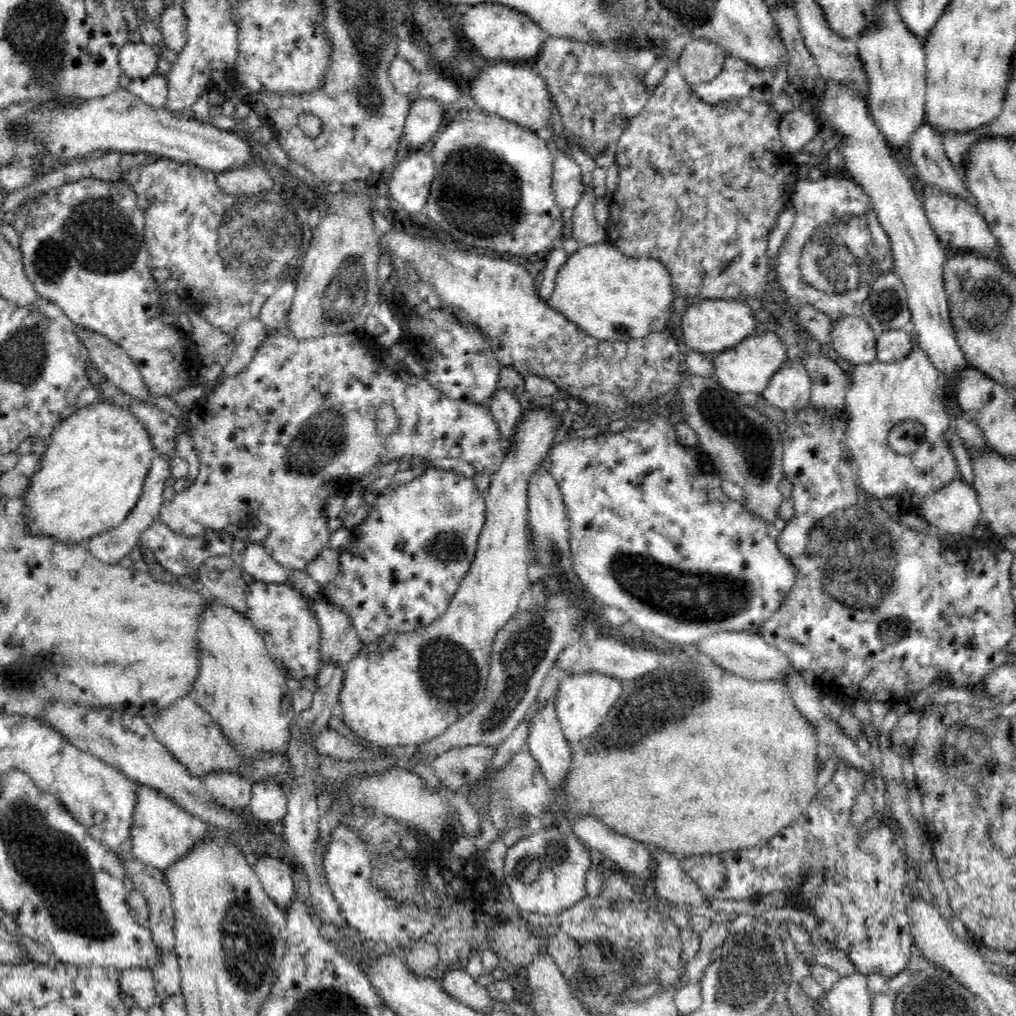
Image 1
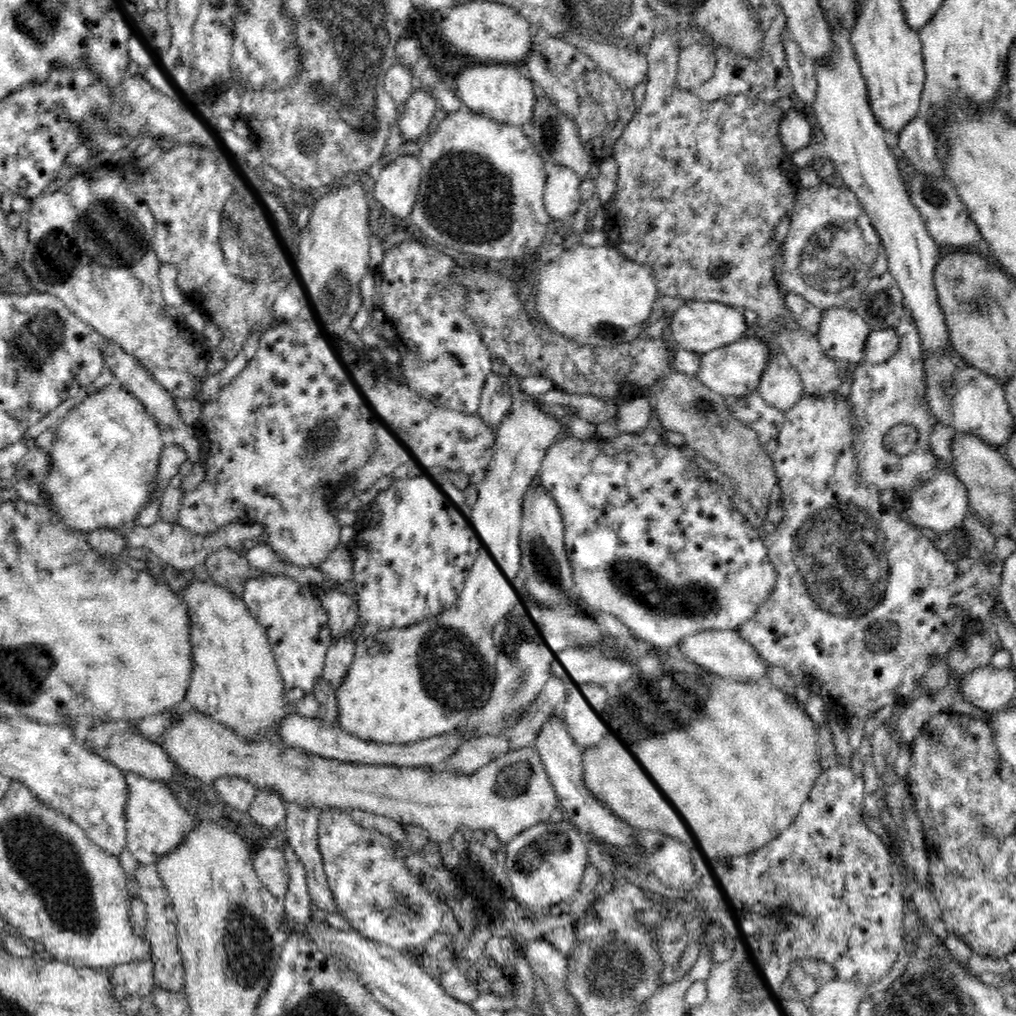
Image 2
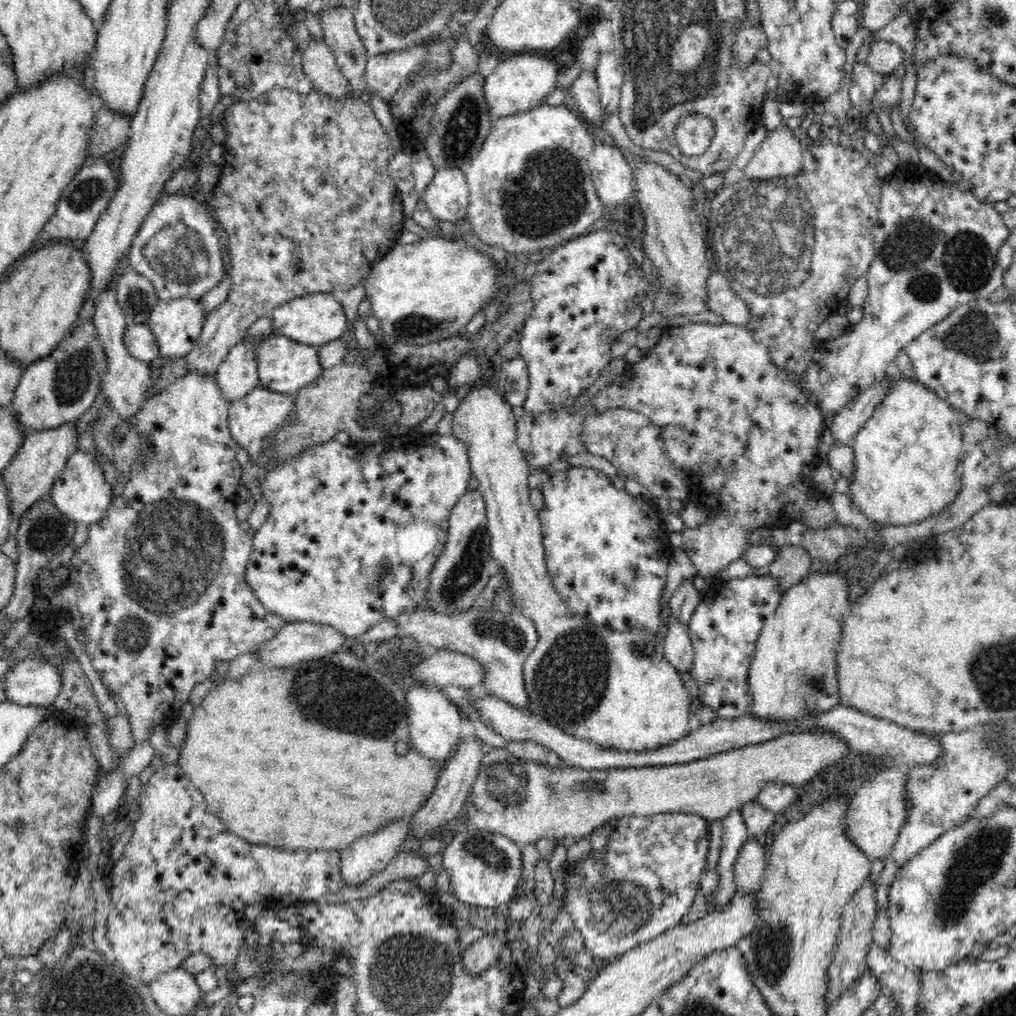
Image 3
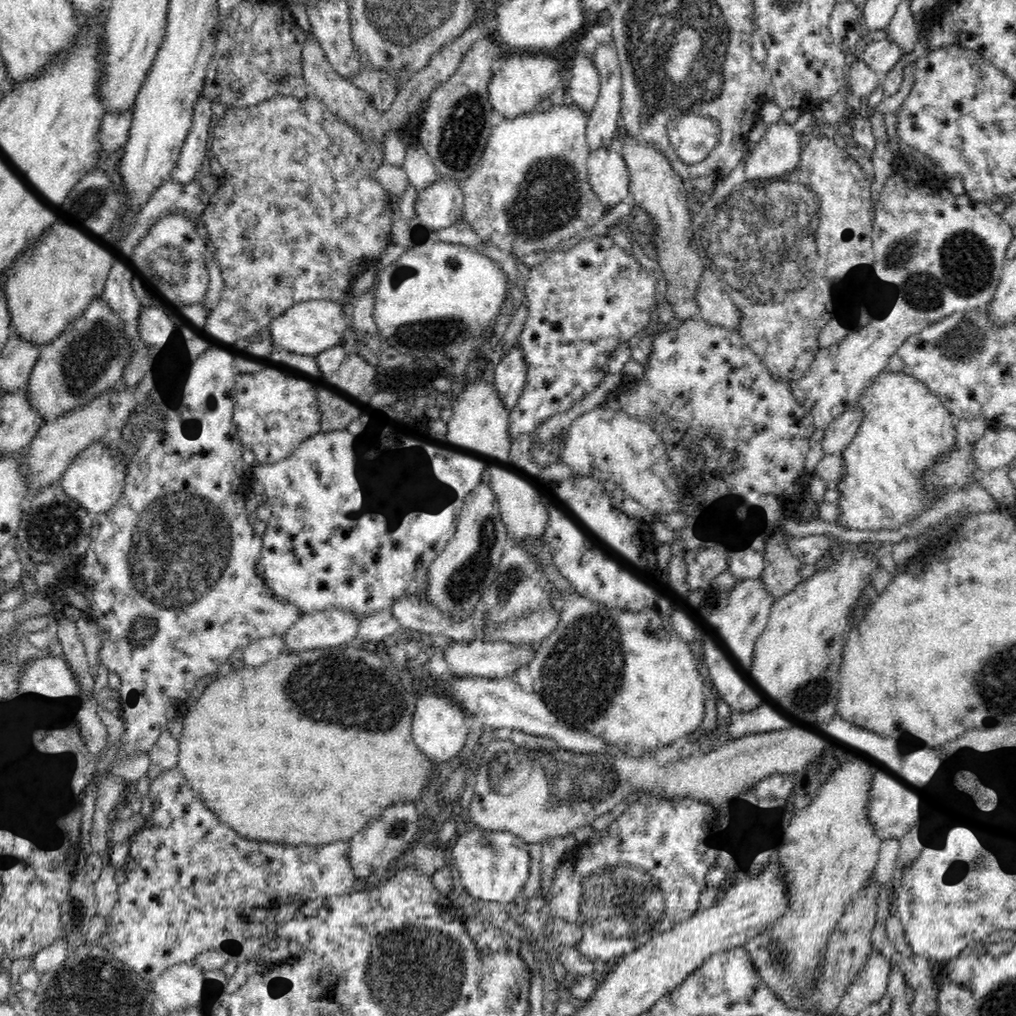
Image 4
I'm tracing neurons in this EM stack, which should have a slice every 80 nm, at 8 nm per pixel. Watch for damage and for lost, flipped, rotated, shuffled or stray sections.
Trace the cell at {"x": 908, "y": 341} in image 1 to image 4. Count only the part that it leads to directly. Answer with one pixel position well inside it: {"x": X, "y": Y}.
{"x": 154, "y": 328}

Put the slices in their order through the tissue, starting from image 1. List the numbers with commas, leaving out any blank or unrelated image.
1, 2, 3, 4

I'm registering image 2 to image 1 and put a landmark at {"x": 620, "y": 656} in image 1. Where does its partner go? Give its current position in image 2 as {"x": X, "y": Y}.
{"x": 614, "y": 660}

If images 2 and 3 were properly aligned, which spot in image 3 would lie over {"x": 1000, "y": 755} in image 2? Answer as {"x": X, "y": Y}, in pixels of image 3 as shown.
{"x": 10, "y": 751}

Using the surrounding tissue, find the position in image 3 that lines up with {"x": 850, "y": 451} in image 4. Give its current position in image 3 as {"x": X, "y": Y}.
{"x": 854, "y": 444}

